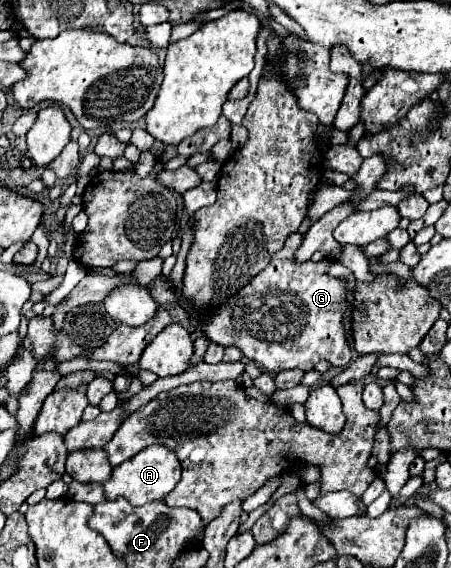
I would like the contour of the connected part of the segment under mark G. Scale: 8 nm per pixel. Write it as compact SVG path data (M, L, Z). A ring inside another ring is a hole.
M293 233L287 237L281 251L271 257L271 265L263 269L263 273L255 275L251 283L247 283L233 299L229 299L223 305L217 305L211 309L207 317L203 317L203 333L223 347L235 345L243 351L245 357L255 361L259 367L265 367L273 373L279 373L283 369L301 369L309 371L319 361L329 361L333 367L345 367L351 361L351 349L345 339L343 331L343 313L345 313L345 283L341 279L329 277L327 269L331 265L329 259L323 259L319 263L307 261L307 263L295 263L291 257L295 255L301 235Z

